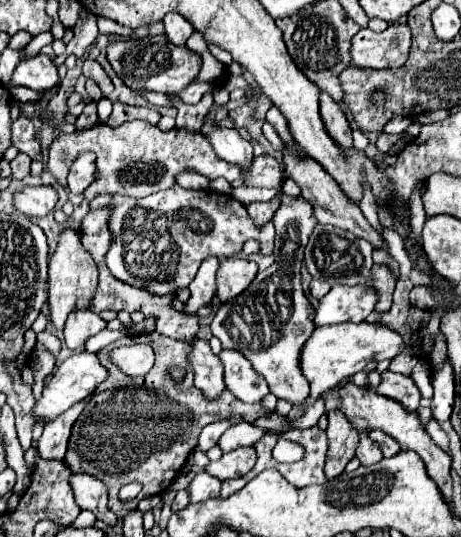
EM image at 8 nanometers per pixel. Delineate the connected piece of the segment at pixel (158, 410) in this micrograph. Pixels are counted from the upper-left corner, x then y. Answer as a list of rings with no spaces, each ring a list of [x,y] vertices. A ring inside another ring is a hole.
[[[156,331],[148,335],[122,337],[120,341],[98,351],[102,365],[108,369],[108,377],[102,381],[102,385],[98,385],[90,405],[86,405],[74,423],[64,461],[72,471],[90,473],[108,487],[108,509],[118,519],[122,519],[130,509],[138,507],[144,497],[160,495],[172,485],[176,473],[182,471],[188,455],[194,451],[198,435],[206,423],[230,417],[242,417],[244,421],[254,423],[258,417],[268,415],[262,403],[242,403],[228,389],[224,389],[222,395],[212,401],[206,399],[204,393],[196,389],[193,373],[186,373],[184,379],[176,383],[170,375],[170,367],[186,367],[186,355],[188,345]],[[136,343],[148,343],[156,353],[152,371],[142,377],[130,377],[110,361],[110,353],[116,347]],[[128,483],[140,483],[142,491],[130,501],[120,501],[118,491]]]

